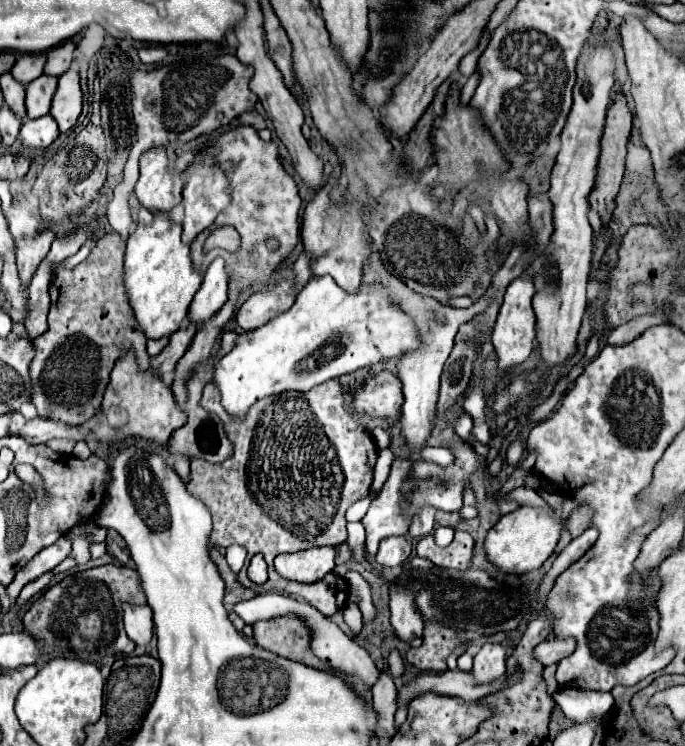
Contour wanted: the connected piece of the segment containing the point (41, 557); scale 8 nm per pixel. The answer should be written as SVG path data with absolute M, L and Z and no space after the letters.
M62 536L62 538L58 538L52 546L44 548L42 552L38 552L38 554L34 556L34 560L32 560L26 568L22 568L22 570L16 574L16 578L12 580L12 584L8 586L10 596L14 596L14 600L16 600L18 594L20 594L20 590L24 588L24 584L36 580L36 578L42 576L44 572L50 572L54 566L58 566L58 564L68 556L70 544L72 544L70 538L68 538L68 536Z

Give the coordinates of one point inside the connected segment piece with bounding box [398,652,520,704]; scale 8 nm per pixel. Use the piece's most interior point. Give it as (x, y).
(454, 682)

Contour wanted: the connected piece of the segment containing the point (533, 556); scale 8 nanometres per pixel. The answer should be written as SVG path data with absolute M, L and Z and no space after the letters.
M520 506L518 510L504 514L496 526L488 532L484 546L486 546L486 556L492 564L496 564L502 572L510 574L522 574L536 570L544 564L544 560L554 552L560 534L564 530L564 524L558 516L548 514L544 508L528 508Z

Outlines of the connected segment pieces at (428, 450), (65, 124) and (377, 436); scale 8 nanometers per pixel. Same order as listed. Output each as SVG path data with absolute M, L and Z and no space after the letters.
M426 446L420 450L420 460L430 460L444 467L454 462L454 456L448 448Z
M68 70L58 78L58 90L52 100L50 114L58 122L60 132L72 128L82 112L82 90L80 76L76 70Z
M378 426L374 432L374 440L378 444L378 448L388 448L390 446L390 428L388 426Z

